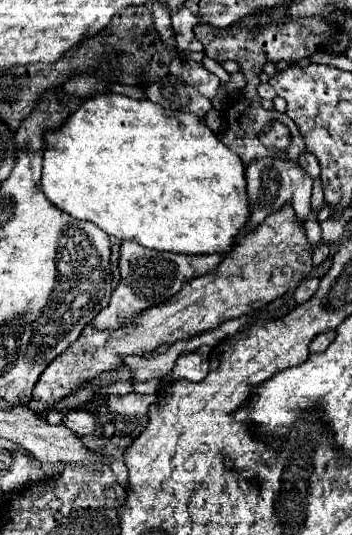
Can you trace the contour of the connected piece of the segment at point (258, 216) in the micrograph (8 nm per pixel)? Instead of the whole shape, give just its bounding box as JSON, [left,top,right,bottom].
[238,157,312,239]

